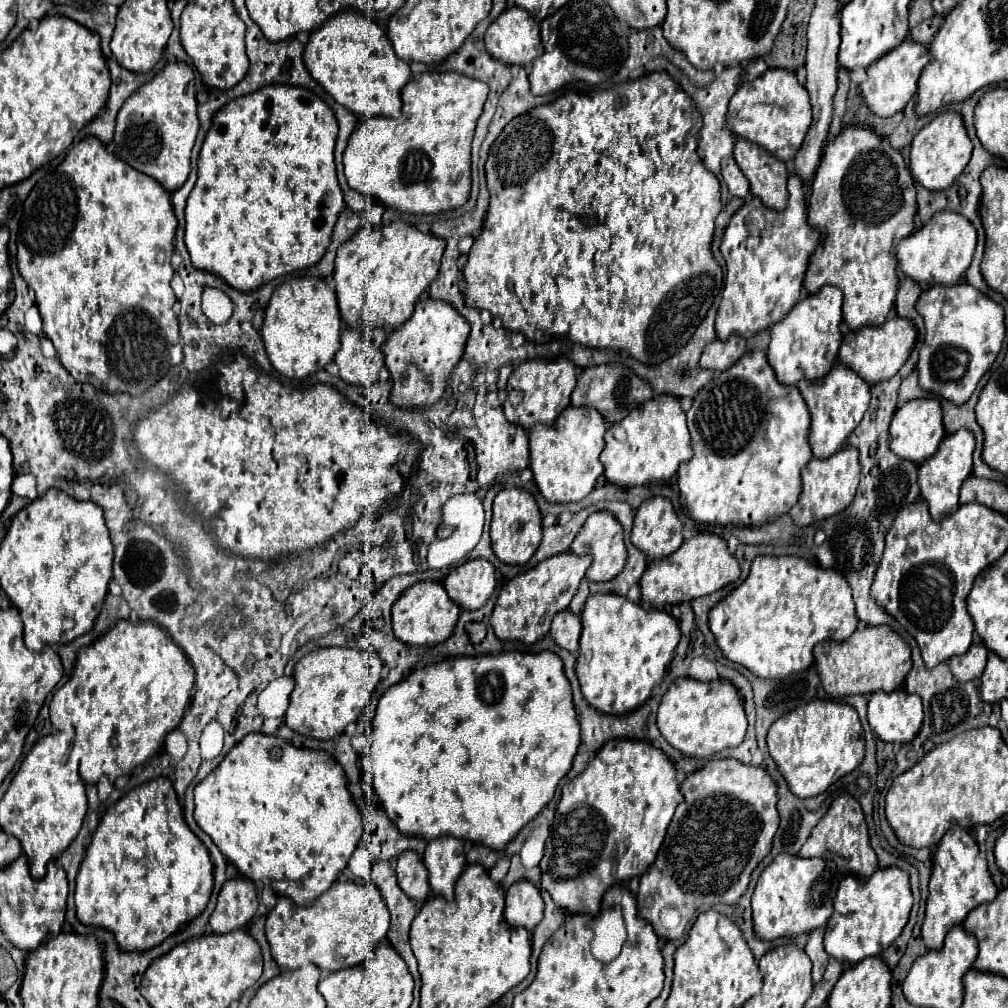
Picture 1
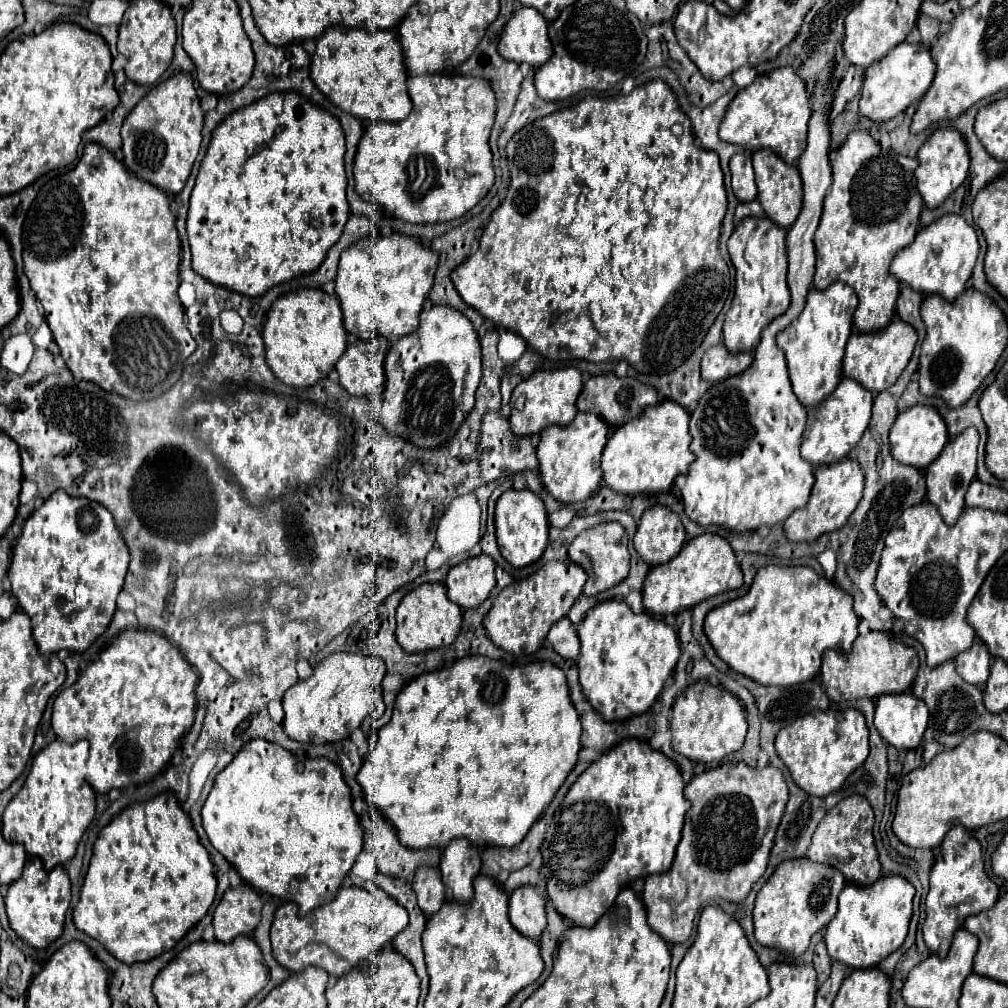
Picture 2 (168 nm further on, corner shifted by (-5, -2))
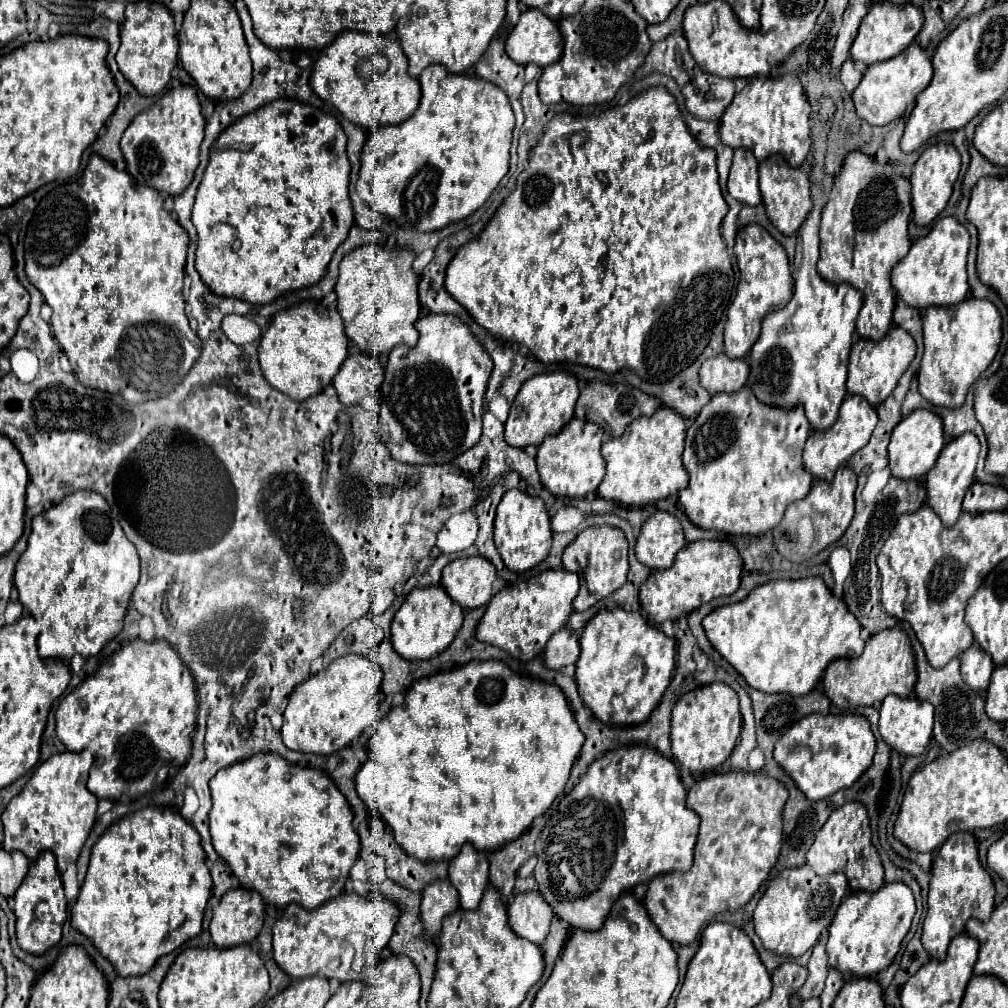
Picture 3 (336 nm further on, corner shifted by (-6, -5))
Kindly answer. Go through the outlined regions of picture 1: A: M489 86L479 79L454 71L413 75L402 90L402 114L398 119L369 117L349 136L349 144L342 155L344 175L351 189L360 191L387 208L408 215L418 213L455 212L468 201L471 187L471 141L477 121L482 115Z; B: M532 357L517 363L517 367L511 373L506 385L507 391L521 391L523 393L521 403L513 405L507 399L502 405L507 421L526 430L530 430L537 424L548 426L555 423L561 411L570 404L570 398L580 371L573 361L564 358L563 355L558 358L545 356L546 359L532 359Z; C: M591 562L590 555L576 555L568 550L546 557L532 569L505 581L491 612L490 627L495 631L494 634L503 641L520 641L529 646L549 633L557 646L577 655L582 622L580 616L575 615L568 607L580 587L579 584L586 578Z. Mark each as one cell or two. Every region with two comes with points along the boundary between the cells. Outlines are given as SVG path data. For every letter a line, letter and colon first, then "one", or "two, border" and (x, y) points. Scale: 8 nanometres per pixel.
A: one
B: one
C: two, border (568, 608), (559, 610), (552, 617), (549, 632)

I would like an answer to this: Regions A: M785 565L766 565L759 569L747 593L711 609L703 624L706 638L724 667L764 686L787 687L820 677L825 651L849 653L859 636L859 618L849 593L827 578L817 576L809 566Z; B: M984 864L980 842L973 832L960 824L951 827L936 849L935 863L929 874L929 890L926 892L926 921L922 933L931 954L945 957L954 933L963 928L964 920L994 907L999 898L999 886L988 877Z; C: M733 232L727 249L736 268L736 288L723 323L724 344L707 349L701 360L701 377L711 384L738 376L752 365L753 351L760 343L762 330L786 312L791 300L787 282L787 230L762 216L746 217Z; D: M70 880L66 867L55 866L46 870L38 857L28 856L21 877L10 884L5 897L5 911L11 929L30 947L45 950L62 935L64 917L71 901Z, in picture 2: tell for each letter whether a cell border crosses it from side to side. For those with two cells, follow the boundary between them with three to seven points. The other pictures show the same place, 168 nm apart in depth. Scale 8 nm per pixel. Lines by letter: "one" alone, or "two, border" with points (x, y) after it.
A: one
B: one
C: two, border (723, 344), (731, 353), (752, 352)
D: one

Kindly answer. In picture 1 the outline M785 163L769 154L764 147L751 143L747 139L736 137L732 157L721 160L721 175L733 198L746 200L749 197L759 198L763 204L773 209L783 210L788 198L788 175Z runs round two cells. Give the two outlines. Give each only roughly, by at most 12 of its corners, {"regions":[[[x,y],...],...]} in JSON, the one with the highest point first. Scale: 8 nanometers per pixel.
{"regions":[[[741,137],[732,156],[751,197],[785,209],[785,163]],[[733,156],[721,160],[721,175],[733,198],[751,197],[749,180]]]}

